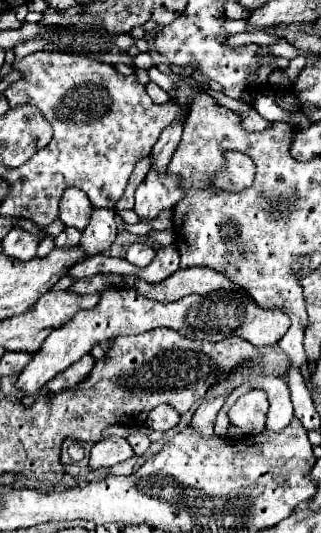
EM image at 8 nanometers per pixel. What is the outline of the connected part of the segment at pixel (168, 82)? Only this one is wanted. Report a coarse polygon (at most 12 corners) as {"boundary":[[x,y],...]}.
{"boundary":[[156,67],[148,69],[150,81],[160,85],[166,93],[174,87],[180,75],[162,75]]}

